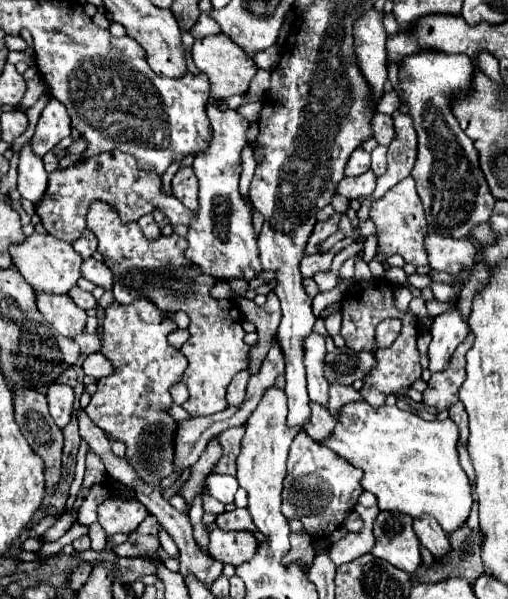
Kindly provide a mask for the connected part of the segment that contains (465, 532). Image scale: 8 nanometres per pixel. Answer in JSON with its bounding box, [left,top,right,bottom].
[413,527,483,583]

